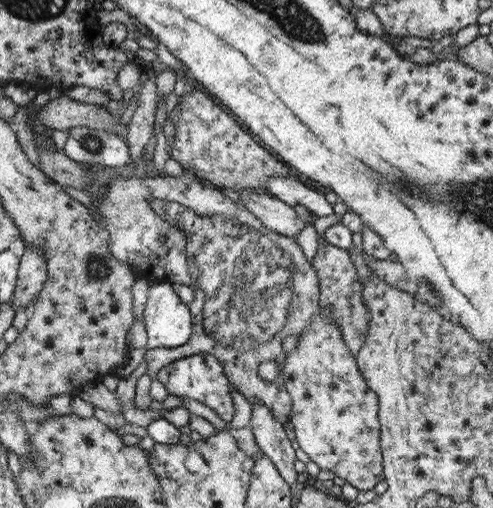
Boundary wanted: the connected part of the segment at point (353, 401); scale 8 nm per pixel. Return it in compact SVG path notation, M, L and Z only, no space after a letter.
M318 309L318 313L314 314L311 317L310 325L304 332L302 332L301 339L297 343L296 349L293 349L291 353L285 353L283 361L279 362L279 383L285 388L286 394L291 400L291 411L289 411L288 421L291 422L293 426L293 432L295 436L295 441L299 445L299 450L304 452L311 462L315 462L319 467L319 470L327 470L331 472L334 476L343 478L347 481L347 484L351 484L353 488L359 490L373 490L375 484L379 480L384 480L383 471L382 471L382 456L381 448L379 447L379 420L377 419L378 412L378 401L375 394L365 385L365 381L361 377L359 370L356 365L356 358L348 351L347 345L344 343L344 340L341 338L340 328L336 324L331 323L331 320L326 320L324 318L324 312Z

